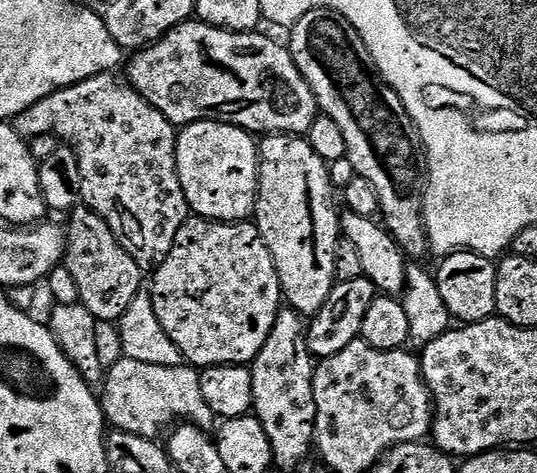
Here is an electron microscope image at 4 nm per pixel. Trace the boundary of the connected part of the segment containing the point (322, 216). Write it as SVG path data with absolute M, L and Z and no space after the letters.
M274 134L259 143L260 189L256 199L254 221L280 277L280 293L283 301L301 316L316 314L329 305L332 288L337 285L336 245L341 245L340 214L332 199L334 183L329 167L318 156L308 140L300 136Z

